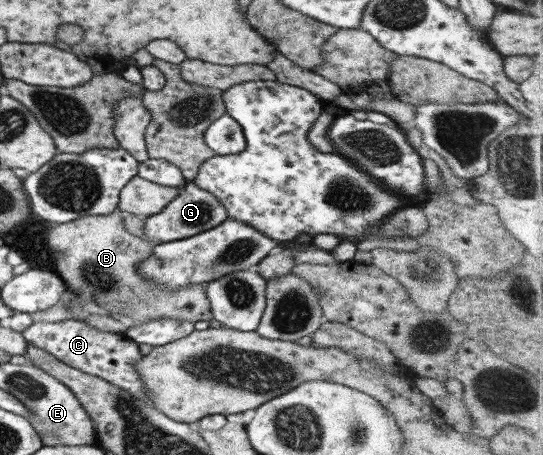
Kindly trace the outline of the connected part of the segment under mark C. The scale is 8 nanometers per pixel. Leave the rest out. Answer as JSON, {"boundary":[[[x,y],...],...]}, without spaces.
{"boundary":[[[71,318],[60,322],[31,322],[31,325],[23,328],[20,334],[29,346],[47,351],[61,363],[66,363],[69,367],[83,371],[83,373],[101,377],[111,386],[131,395],[131,398],[150,401],[147,398],[149,394],[134,365],[135,361],[141,359],[141,353],[137,349],[137,344],[129,338],[123,338],[113,332],[95,330],[85,322]]]}

